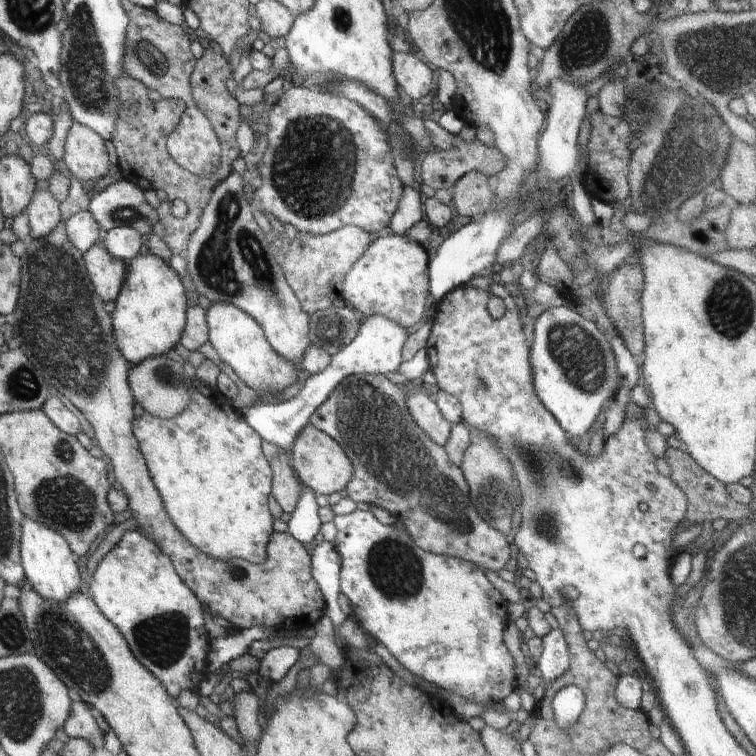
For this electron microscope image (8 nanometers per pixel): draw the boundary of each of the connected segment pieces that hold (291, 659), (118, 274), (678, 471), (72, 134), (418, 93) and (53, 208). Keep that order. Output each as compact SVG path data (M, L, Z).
M292 646L272 648L261 659L258 672L266 680L273 681L273 683L279 682L288 674L299 658L299 650Z
M100 243L84 255L86 269L96 294L102 302L115 302L126 280L128 264L110 256Z
M669 447L666 450L664 459L671 469L670 480L686 496L686 512L684 512L684 518L680 520L680 530L688 530L695 525L702 526L708 520L723 519L731 523L748 520L748 518L752 519L753 505L742 505L730 498L728 492L726 492L725 485L700 469L698 464L682 448L674 449Z
M80 122L70 126L64 151L68 170L84 185L107 176L111 170L105 141Z
M393 52L390 58L396 83L411 99L419 100L433 93L433 68L423 59L416 56L414 52Z
M34 190L32 201L28 208L28 218L30 218L29 239L44 238L50 234L58 222L61 220L59 203L52 198L48 190Z

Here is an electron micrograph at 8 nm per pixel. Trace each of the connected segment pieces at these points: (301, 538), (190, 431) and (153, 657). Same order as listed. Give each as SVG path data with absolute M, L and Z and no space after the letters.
M294 474L296 482L300 482L302 486L302 494L298 498L295 510L291 513L292 518L287 523L288 533L292 534L298 542L306 546L315 541L316 535L320 532L321 522L318 516L318 502L316 494L308 486L305 486Z
M196 383L192 386L192 400L172 419L156 418L148 412L134 418L133 434L146 460L150 478L170 522L194 550L206 558L244 558L248 563L262 564L266 560L267 545L272 536L274 520L268 498L271 495L272 470L262 454L262 440L231 404L229 397Z
M127 530L116 548L102 558L89 583L88 591L100 614L118 628L134 660L138 660L154 678L158 678L160 686L166 690L166 694L170 694L170 698L176 700L184 690L199 689L202 680L210 675L207 657L212 640L204 626L202 605L178 576L170 558L153 541L139 531Z

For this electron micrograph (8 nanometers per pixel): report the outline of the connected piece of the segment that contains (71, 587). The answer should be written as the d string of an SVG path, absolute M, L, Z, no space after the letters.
M32 518L22 520L22 538L20 538L21 564L26 576L26 582L42 600L48 602L68 602L74 592L80 590L81 578L76 557L72 554L68 542L42 522L34 522Z

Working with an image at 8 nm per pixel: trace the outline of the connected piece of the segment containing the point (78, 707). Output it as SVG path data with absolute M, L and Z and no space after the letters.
M77 697L71 702L70 715L62 728L69 738L86 740L94 749L104 746L105 733L100 730L90 708Z

